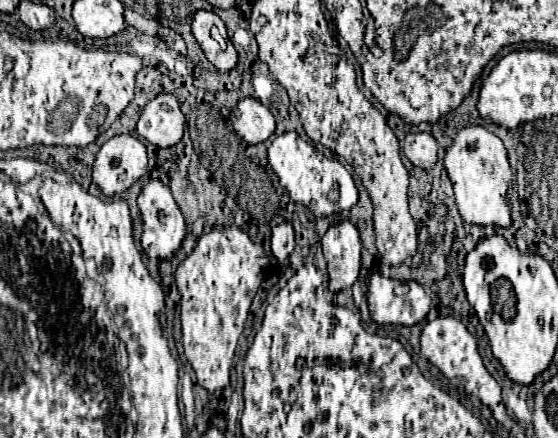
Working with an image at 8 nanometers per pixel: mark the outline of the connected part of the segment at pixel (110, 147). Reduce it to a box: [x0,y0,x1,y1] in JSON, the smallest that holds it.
[93,135,147,197]

